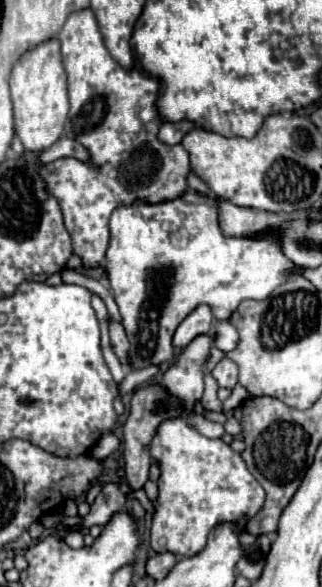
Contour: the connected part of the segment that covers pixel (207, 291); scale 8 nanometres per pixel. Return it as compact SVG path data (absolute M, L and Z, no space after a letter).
M191 191L175 201L161 205L135 203L131 207L119 207L113 211L109 227L111 241L103 269L107 273L115 303L119 305L127 339L131 345L135 345L135 359L133 351L129 351L129 367L133 371L173 361L173 333L197 305L207 303L217 319L229 319L241 301L265 299L277 285L287 279L287 275L295 273L297 269L283 255L281 245L271 235L261 235L259 239L223 237L217 223L217 201L213 197L203 197Z

